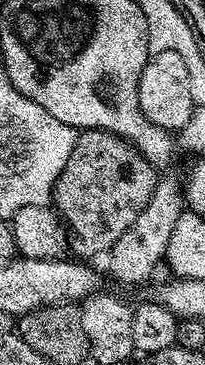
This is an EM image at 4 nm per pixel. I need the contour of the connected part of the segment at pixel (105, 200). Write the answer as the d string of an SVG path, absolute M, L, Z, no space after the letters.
M83 130L72 148L72 156L68 156L68 164L64 164L64 172L56 180L52 202L65 225L78 233L78 242L88 253L106 252L144 212L154 189L160 185L160 178L154 174L156 168L121 135L108 130Z

